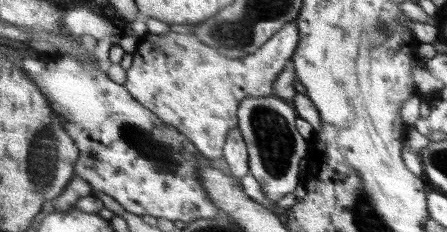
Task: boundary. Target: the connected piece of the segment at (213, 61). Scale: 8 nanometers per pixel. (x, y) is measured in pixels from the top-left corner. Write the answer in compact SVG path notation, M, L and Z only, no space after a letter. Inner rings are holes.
M289 21L278 34L274 34L254 54L244 58L231 59L208 47L193 34L180 34L168 30L163 34L147 32L140 38L132 57L132 67L127 70L127 79L123 86L144 107L155 112L164 123L186 135L199 152L209 159L223 157L223 147L231 129L239 125L238 109L241 102L248 97L271 95L273 84L278 75L284 70L286 63L293 57L296 46L299 45L299 26L297 21Z

